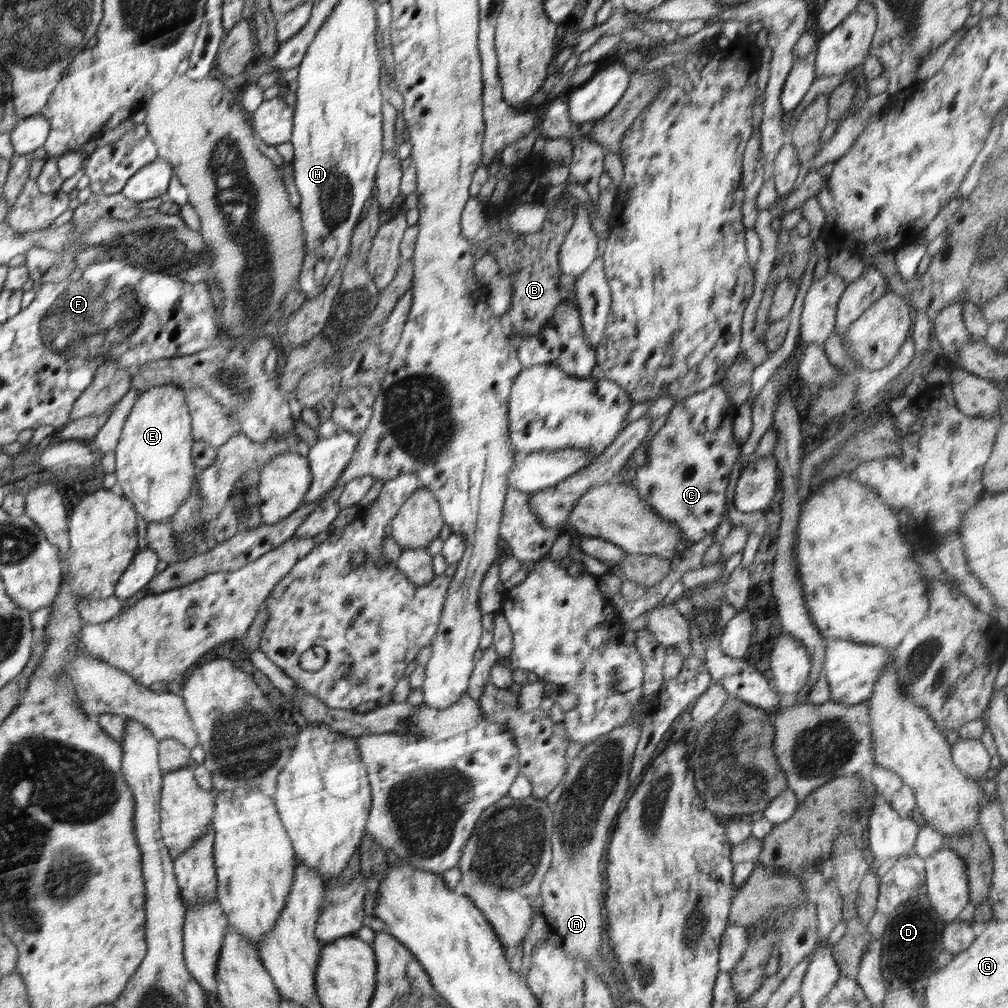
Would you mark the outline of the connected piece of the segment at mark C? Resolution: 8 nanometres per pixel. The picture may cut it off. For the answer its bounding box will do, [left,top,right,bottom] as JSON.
[618,383,741,545]

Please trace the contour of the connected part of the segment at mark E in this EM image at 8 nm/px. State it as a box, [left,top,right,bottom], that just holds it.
[115,383,200,522]

